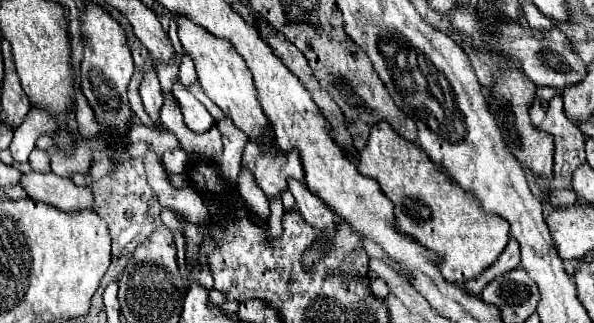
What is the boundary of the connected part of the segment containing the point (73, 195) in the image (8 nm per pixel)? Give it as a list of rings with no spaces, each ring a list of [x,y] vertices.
[[[27,172],[21,176],[21,186],[33,200],[47,202],[67,214],[95,206],[95,198],[89,188],[79,188],[69,178],[61,178],[57,174]]]

